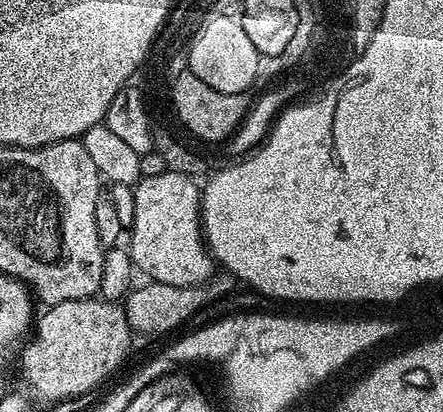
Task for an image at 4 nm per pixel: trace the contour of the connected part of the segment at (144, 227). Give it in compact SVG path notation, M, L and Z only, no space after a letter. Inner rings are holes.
M168 170L156 177L142 177L134 185L135 201L133 202L133 226L129 230L129 251L131 261L135 263L140 273L144 272L147 278L169 286L193 287L204 284L213 275L213 257L207 251L203 239L203 226L201 223L201 188L190 176L180 172Z

